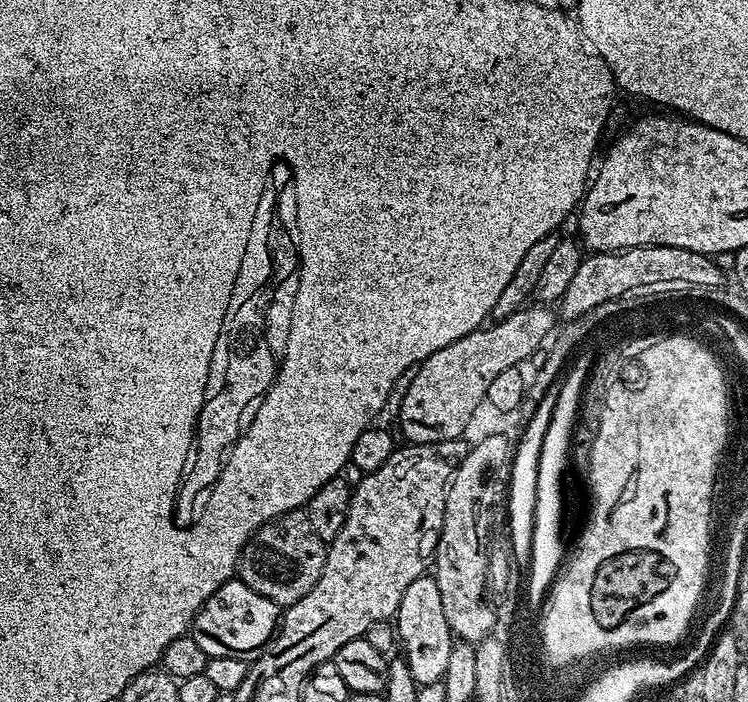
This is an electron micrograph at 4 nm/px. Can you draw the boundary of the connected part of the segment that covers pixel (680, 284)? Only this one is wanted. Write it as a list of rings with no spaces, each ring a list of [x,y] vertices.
[[[670,246],[626,248],[623,252],[598,252],[585,257],[580,265],[575,265],[570,286],[566,286],[564,295],[558,301],[559,315],[564,315],[564,320],[568,322],[582,318],[604,302],[623,301],[623,296],[664,298],[669,292],[691,293],[692,280],[698,282],[698,290],[719,289],[726,280],[726,274],[711,255]]]

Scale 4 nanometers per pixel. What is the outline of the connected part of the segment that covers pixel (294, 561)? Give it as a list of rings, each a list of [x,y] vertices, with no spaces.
[[[307,511],[287,512],[272,519],[268,524],[248,537],[248,544],[238,559],[238,578],[250,590],[270,598],[270,602],[281,606],[296,604],[318,582],[328,559],[328,544],[310,526]]]

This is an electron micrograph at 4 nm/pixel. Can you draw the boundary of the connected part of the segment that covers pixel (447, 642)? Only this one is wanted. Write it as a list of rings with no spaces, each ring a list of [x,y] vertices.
[[[425,574],[414,578],[402,594],[402,602],[394,617],[394,627],[399,643],[404,644],[402,659],[417,685],[439,684],[448,672],[450,650],[454,643],[451,626],[447,624],[446,610],[443,608],[442,590],[435,575]]]

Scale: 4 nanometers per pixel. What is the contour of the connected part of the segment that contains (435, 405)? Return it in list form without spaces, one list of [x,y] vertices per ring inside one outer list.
[[[525,306],[520,309],[520,311],[515,312],[514,314],[510,314],[510,318],[506,318],[505,320],[501,320],[499,322],[493,323],[491,326],[493,328],[488,328],[489,326],[481,326],[476,329],[475,332],[471,332],[470,334],[464,335],[462,338],[458,338],[457,340],[449,340],[446,346],[442,346],[437,352],[434,354],[430,354],[429,356],[424,357],[424,361],[419,367],[415,369],[411,373],[410,379],[407,381],[408,389],[404,392],[404,397],[400,400],[400,428],[404,431],[404,436],[409,440],[412,444],[444,444],[447,440],[456,440],[460,435],[463,434],[464,431],[468,428],[468,423],[472,420],[472,415],[475,414],[476,411],[479,410],[480,404],[485,403],[486,397],[488,395],[488,391],[490,390],[490,382],[494,382],[497,378],[502,374],[502,370],[510,370],[511,368],[523,365],[523,360],[527,358],[527,356],[532,356],[536,351],[539,350],[540,347],[544,344],[544,339],[547,338],[548,335],[552,332],[552,327],[555,326],[557,317],[554,315],[552,317],[551,307],[548,306],[536,306],[540,308],[532,308],[533,306]]]

